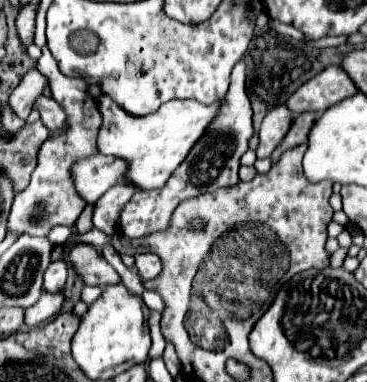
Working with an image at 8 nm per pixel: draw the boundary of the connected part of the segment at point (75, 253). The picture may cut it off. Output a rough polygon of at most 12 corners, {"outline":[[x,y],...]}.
{"outline":[[72,243],[68,262],[88,286],[118,284],[90,244]]}

